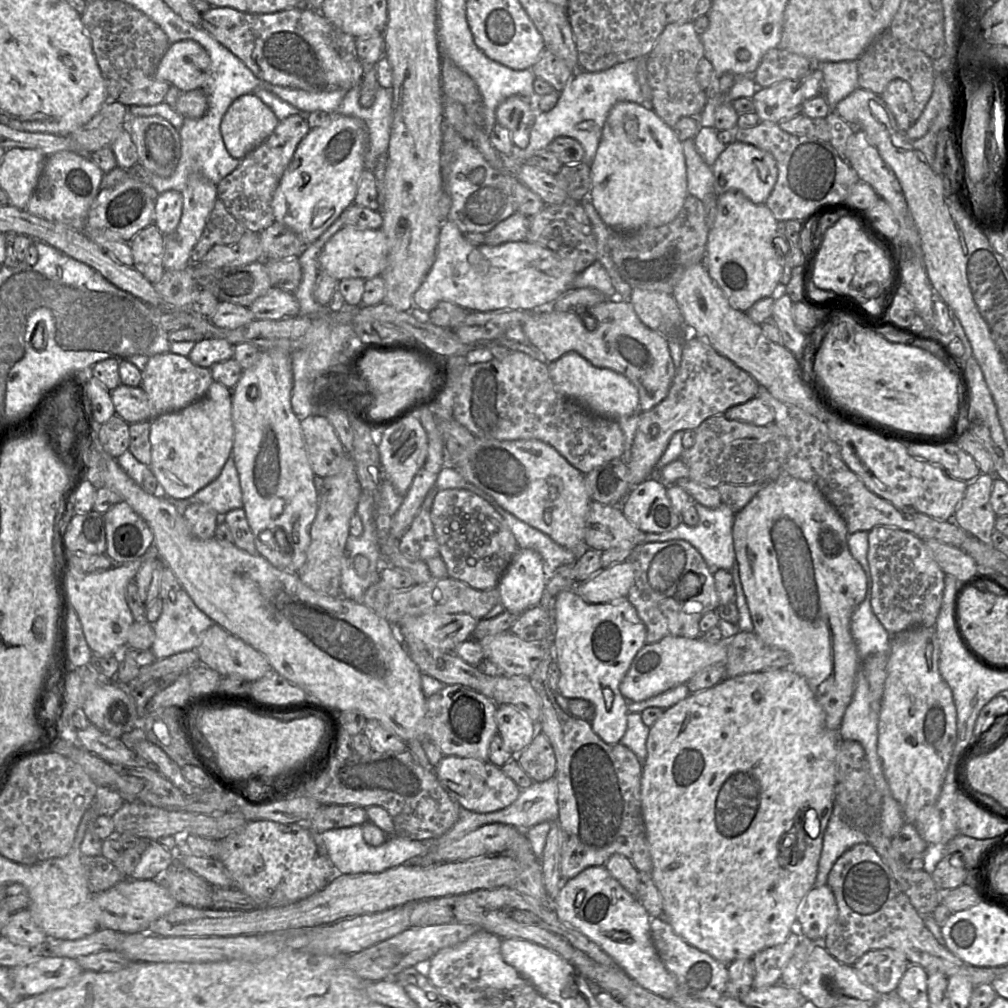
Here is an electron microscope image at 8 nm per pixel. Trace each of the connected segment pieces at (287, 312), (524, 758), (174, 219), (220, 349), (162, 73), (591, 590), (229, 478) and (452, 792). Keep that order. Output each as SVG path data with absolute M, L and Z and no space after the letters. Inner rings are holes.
M271 288L249 307L254 320L281 320L299 315L299 303L293 293Z
M540 730L530 745L516 758L519 765L534 782L544 782L555 778L555 752L548 738Z
M168 190L160 193L155 204L155 218L153 224L163 234L173 232L179 224L183 208L182 193Z
M203 338L196 342L187 356L196 366L211 368L214 364L233 358L234 346L225 339Z
M194 40L172 43L161 59L155 78L177 87L181 92L203 88L208 84L210 57Z
M628 561L615 563L578 583L576 591L593 604L609 603L627 598L634 583L634 567Z
M232 455L228 458L221 473L215 480L200 489L193 496L185 500L173 501L181 509L193 503L207 505L220 517L223 517L233 509L242 508L242 491Z
M444 756L434 770L437 779L448 795L460 807L477 813L489 813L511 805L521 789L501 769L489 760Z

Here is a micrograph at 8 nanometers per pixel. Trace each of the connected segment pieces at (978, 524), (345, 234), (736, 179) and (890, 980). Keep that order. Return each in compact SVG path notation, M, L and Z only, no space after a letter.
M980 473L972 481L962 481L967 487L952 520L966 533L992 546L996 515L990 504L995 475Z
M343 226L324 245L319 255L319 271L325 271L337 282L351 278L366 281L381 276L387 258L388 243L382 230L361 230L352 226Z
M736 140L727 145L711 168L716 195L737 190L742 192L754 204L765 204L778 176L776 161L770 152Z
M891 949L871 950L853 965L860 978L881 995L895 993L909 962L904 953Z

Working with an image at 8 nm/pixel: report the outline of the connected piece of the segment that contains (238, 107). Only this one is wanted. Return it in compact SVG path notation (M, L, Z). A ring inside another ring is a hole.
M249 93L238 97L220 126L228 153L236 159L244 159L273 133L279 122L258 96Z

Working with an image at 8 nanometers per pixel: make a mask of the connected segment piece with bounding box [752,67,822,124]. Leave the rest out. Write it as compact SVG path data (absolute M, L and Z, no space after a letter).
M818 68L796 80L783 80L767 88L758 88L752 97L754 112L760 121L779 124L802 113L806 100L822 93L822 74Z

